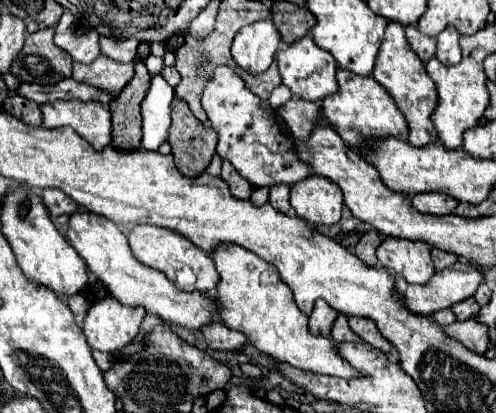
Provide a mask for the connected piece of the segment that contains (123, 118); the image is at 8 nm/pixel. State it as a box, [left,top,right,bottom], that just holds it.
[109,59,151,149]

